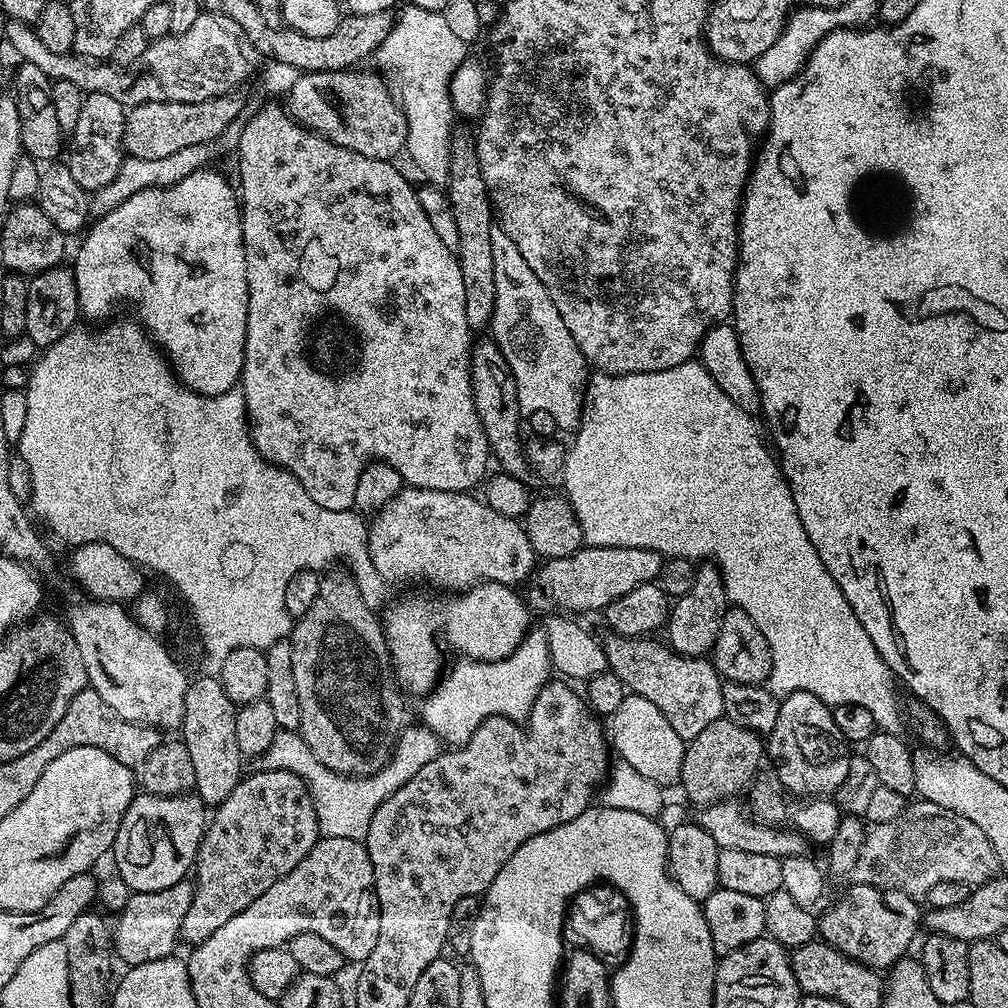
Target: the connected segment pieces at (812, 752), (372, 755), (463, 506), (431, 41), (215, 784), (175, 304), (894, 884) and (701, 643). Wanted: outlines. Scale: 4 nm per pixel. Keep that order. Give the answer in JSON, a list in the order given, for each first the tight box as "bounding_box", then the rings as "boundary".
[{"bounding_box":[766,692,853,798],"boundary":[[[795,692],[781,699],[774,730],[766,736],[766,756],[776,767],[779,787],[785,793],[797,792],[800,798],[831,797],[846,782],[846,770],[853,757],[848,748],[850,742],[838,730],[832,708],[822,698],[809,692]]]},{"bounding_box":[290,571,406,776],"boundary":[[[329,571],[321,579],[318,586],[318,599],[310,605],[310,610],[306,610],[306,614],[302,614],[293,623],[290,633],[294,661],[294,687],[298,689],[298,702],[302,709],[302,722],[298,731],[301,738],[306,742],[306,746],[310,746],[310,750],[318,758],[318,762],[322,762],[322,766],[326,766],[335,772],[341,772],[343,776],[370,776],[375,774],[376,771],[382,770],[388,764],[388,760],[405,730],[404,699],[406,699],[406,696],[396,679],[392,666],[392,656],[388,652],[388,643],[384,637],[384,625],[381,617],[370,606],[366,606],[366,602],[356,585],[356,579],[347,571],[336,571]]]},{"bounding_box":[368,486,538,594],"boundary":[[[407,486],[401,488],[398,495],[390,498],[390,502],[386,502],[386,506],[382,506],[382,510],[371,517],[368,524],[368,549],[370,550],[370,562],[374,562],[374,570],[378,574],[382,574],[382,578],[389,585],[429,584],[432,588],[441,588],[441,593],[444,594],[459,594],[467,589],[476,587],[477,584],[485,582],[509,586],[520,586],[516,584],[524,583],[524,585],[527,585],[533,579],[534,573],[538,568],[538,557],[534,546],[530,546],[530,538],[526,538],[526,530],[523,523],[519,519],[506,514],[498,514],[498,510],[491,508],[479,495],[466,492],[439,492],[438,490],[410,488]]]},{"bounding_box":[374,4,468,188],"boundary":[[[411,4],[405,5],[400,16],[397,15],[390,34],[383,40],[382,46],[376,49],[374,60],[377,60],[385,81],[395,97],[397,104],[403,110],[407,120],[407,142],[405,153],[409,155],[415,168],[423,177],[422,180],[436,188],[447,187],[449,180],[449,146],[454,135],[453,122],[456,115],[449,98],[449,84],[457,72],[458,66],[468,58],[467,43],[453,35],[446,25],[443,13],[422,10]]]},{"bounding_box":[182,675,242,806],"boundary":[[[201,675],[199,679],[193,679],[186,690],[182,739],[186,750],[190,750],[194,765],[195,795],[205,805],[215,806],[230,798],[234,786],[242,779],[242,757],[238,750],[238,738],[234,738],[234,718],[238,708],[230,698],[226,698],[226,690],[222,690],[217,677]]]},{"bounding_box":[74,170,248,396],"boundary":[[[201,170],[198,172],[192,172],[186,178],[182,178],[176,184],[169,184],[167,186],[161,186],[159,188],[143,188],[140,192],[135,192],[130,198],[124,200],[122,203],[117,204],[115,208],[109,209],[97,222],[93,223],[91,227],[83,233],[82,239],[84,241],[80,244],[80,249],[76,252],[76,264],[74,263],[74,271],[76,273],[76,285],[78,286],[78,298],[80,299],[80,310],[83,319],[88,320],[100,320],[96,322],[104,322],[113,315],[112,311],[119,306],[120,303],[125,300],[128,304],[133,304],[136,307],[136,313],[134,313],[135,319],[139,321],[141,325],[146,329],[149,336],[156,341],[157,345],[166,353],[166,359],[172,366],[172,371],[179,376],[180,381],[186,385],[192,392],[198,393],[200,396],[217,396],[222,394],[226,390],[237,387],[240,379],[240,371],[242,370],[242,362],[244,361],[244,343],[246,342],[246,314],[248,313],[248,279],[246,278],[246,250],[244,249],[244,235],[242,234],[242,226],[240,225],[240,214],[242,211],[242,205],[238,199],[238,192],[235,187],[232,188],[228,185],[228,180],[220,172],[208,172],[209,170]]]},{"bounding_box":[850,798,997,898],"boundary":[[[916,798],[905,806],[898,818],[890,818],[890,822],[874,824],[867,829],[862,854],[858,854],[858,862],[850,876],[858,884],[873,884],[875,888],[897,888],[899,892],[920,898],[937,882],[966,882],[975,886],[985,884],[997,872],[994,846],[990,846],[990,838],[986,838],[986,834],[982,834],[982,830],[978,830],[978,826],[970,822],[970,818],[962,818],[962,814],[952,812],[949,808]]]},{"bounding_box":[666,562,730,657],"boundary":[[[711,562],[701,563],[696,570],[694,586],[690,586],[690,590],[686,590],[686,594],[675,597],[674,603],[671,605],[666,625],[666,633],[668,632],[666,643],[668,647],[673,648],[674,651],[683,656],[707,657],[718,638],[718,630],[722,630],[722,618],[728,613],[729,607],[730,601],[719,568]]]}]

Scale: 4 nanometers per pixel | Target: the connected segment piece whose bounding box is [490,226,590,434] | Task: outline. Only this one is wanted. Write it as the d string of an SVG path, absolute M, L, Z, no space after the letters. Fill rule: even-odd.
M499 226L490 230L490 247L494 254L494 314L490 336L500 347L510 366L512 377L518 386L521 413L542 410L554 418L561 433L575 433L584 413L584 390L590 375L590 365L584 359L582 350L578 350L578 342L574 342L570 330L566 330L566 322L562 322L562 314L558 314L558 306L554 306L546 286L538 282L538 274L534 274L534 270L530 270L526 263L526 258L522 258L522 250L518 250L518 246L510 242L508 235Z

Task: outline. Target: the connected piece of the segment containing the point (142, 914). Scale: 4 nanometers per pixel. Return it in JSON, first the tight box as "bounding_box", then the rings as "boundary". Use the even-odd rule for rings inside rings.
{"bounding_box":[112,878,194,966],"boundary":[[[185,878],[166,890],[153,892],[132,892],[126,906],[114,920],[112,946],[114,956],[124,966],[141,964],[142,962],[158,962],[173,955],[177,950],[176,943],[181,943],[182,918],[186,918],[186,910],[190,910],[194,884]]]}

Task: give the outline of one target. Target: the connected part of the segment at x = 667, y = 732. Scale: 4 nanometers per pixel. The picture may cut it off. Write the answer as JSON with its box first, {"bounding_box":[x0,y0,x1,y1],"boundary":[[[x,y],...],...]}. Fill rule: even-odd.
{"bounding_box":[608,693,687,788],"boundary":[[[627,693],[622,704],[609,717],[608,736],[613,749],[618,750],[619,759],[637,770],[644,778],[649,778],[663,788],[675,785],[681,774],[682,760],[687,748],[686,742],[675,733],[658,706],[648,698],[636,693]]]}

